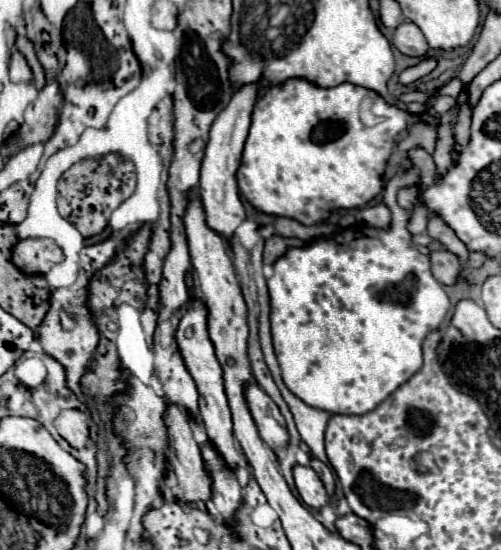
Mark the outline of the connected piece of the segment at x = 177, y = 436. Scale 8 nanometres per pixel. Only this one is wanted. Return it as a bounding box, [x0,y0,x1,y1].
[164,405,212,503]

